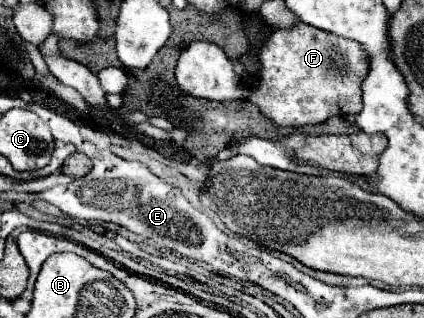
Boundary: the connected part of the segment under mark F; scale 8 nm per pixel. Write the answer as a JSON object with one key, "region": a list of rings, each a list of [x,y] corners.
{"region":[[[303,22],[289,30],[275,30],[259,52],[261,62],[261,84],[251,92],[249,100],[269,116],[277,126],[307,126],[325,122],[331,116],[347,116],[361,112],[361,82],[367,76],[367,56],[355,40],[347,40],[335,34],[327,34],[315,26]]]}

